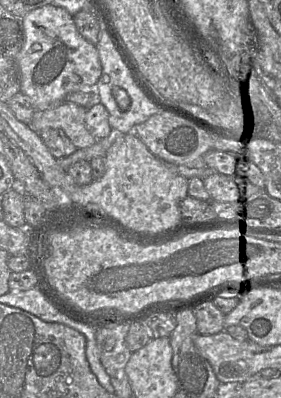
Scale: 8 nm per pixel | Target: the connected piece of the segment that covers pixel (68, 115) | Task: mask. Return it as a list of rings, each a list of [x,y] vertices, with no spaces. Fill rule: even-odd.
[[[63,101],[46,110],[35,110],[29,127],[38,134],[48,128],[62,129],[77,149],[93,145],[97,139],[85,124],[87,109]]]

